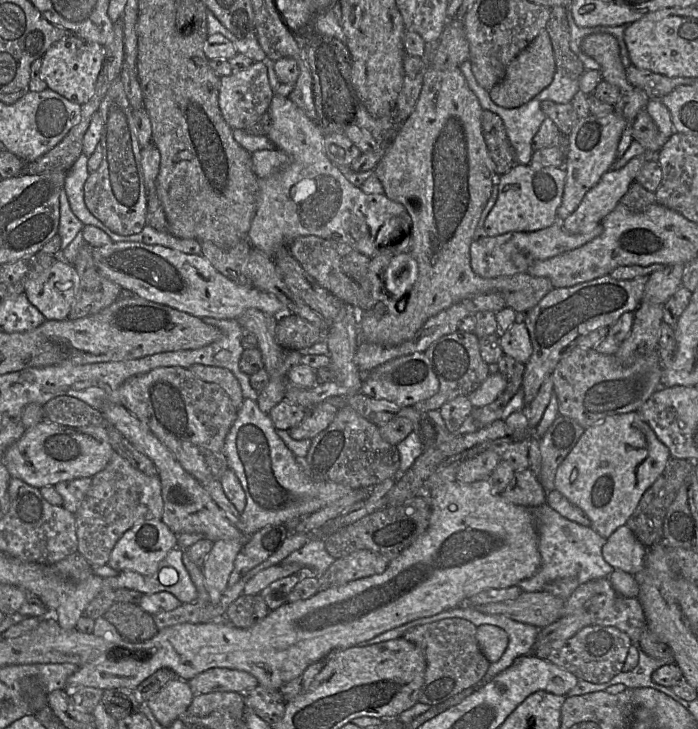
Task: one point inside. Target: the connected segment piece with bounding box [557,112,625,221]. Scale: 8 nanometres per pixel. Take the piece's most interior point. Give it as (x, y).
(593, 143)

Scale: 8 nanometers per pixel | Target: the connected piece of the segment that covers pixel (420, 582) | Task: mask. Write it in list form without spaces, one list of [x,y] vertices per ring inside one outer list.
[[[491,477],[473,483],[453,481],[430,490],[432,512],[428,528],[388,563],[381,574],[351,581],[345,585],[318,591],[306,600],[285,603],[250,628],[238,628],[224,620],[206,623],[182,623],[157,631],[148,640],[130,642],[124,639],[103,616],[94,619],[93,634],[122,646],[127,653],[110,658],[102,656],[81,666],[66,680],[65,691],[70,693],[81,687],[135,689],[142,681],[161,668],[169,668],[177,678],[188,681],[211,668],[245,671],[253,675],[258,684],[280,690],[287,682],[299,677],[312,663],[325,659],[337,650],[357,646],[388,630],[413,620],[433,616],[464,604],[469,598],[488,589],[507,588],[533,576],[541,566],[538,550],[538,533],[533,507],[507,501],[501,494],[492,493]]]

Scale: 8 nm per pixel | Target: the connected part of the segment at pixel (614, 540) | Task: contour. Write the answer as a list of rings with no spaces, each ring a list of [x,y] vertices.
[[[625,524],[619,526],[606,540],[602,548],[605,561],[614,570],[635,575],[644,567],[647,547]]]

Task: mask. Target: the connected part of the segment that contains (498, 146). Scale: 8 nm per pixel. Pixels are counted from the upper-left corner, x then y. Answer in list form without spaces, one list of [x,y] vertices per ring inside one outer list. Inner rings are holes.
[[[483,110],[481,116],[483,136],[499,176],[507,173],[515,164],[514,149],[506,134],[501,117]]]

